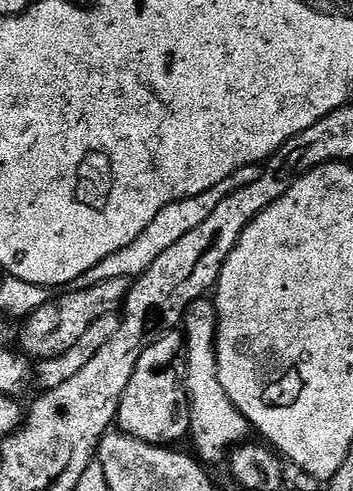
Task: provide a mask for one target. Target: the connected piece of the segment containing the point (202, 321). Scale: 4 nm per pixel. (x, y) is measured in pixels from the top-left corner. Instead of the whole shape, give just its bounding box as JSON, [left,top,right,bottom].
[185,299,249,462]

